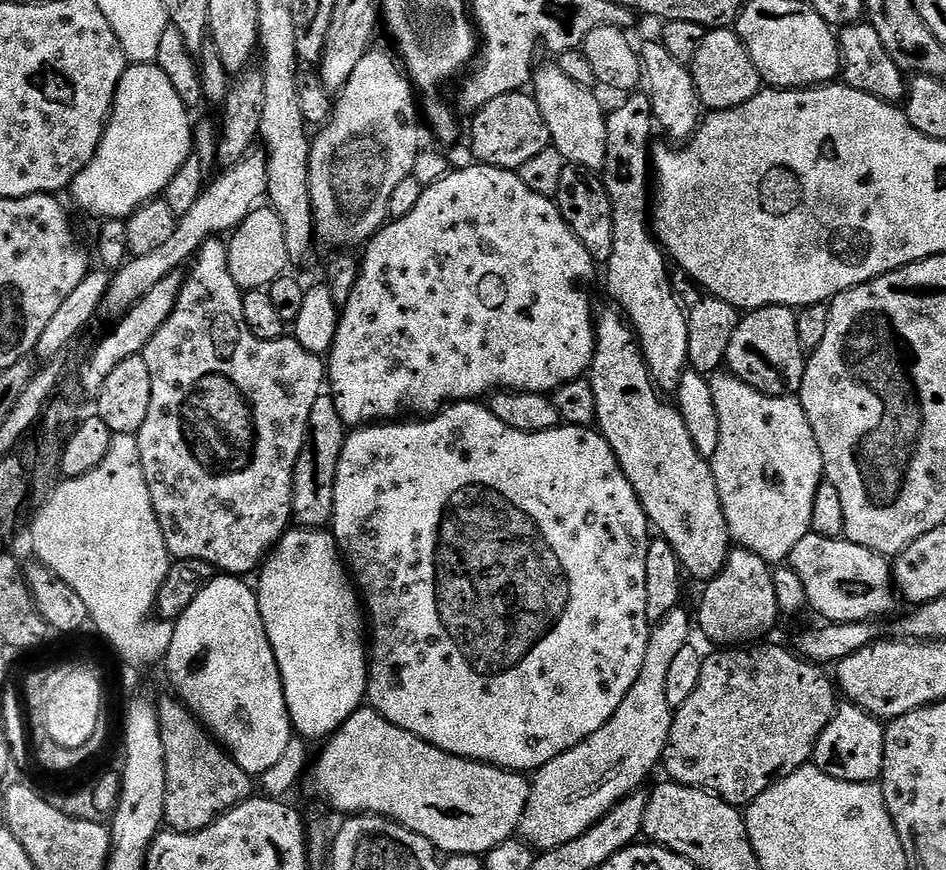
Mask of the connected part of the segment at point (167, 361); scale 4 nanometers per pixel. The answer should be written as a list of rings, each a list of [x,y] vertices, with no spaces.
[[[223,239],[207,240],[196,253],[191,268],[192,273],[187,273],[180,297],[174,306],[174,314],[166,318],[162,330],[158,330],[154,338],[150,338],[142,353],[150,370],[150,414],[146,414],[146,423],[135,437],[142,462],[142,474],[150,490],[154,514],[166,538],[169,557],[176,560],[201,560],[221,573],[244,578],[247,577],[247,572],[255,573],[263,565],[268,553],[275,548],[293,523],[292,483],[296,463],[304,441],[308,439],[310,410],[326,388],[326,364],[321,357],[310,354],[310,350],[302,347],[295,338],[263,340],[250,334],[250,326],[246,326],[246,317],[242,314],[244,292],[234,282],[234,274],[230,274],[228,246]]]

